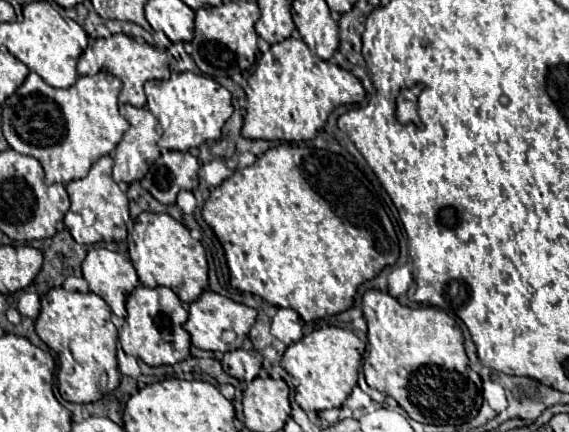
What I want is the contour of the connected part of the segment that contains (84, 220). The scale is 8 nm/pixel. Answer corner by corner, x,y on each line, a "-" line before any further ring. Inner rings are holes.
102,156
92,170
88,172
88,176
80,178
80,180
72,180
70,184
66,184
68,196
70,196
70,210
64,216
64,224
70,230
72,238
84,246
92,246
99,242
112,242
116,240
117,243
125,243
127,238
127,227
124,218
130,218
129,200
127,195
118,188
118,184
112,180
112,158
110,156

